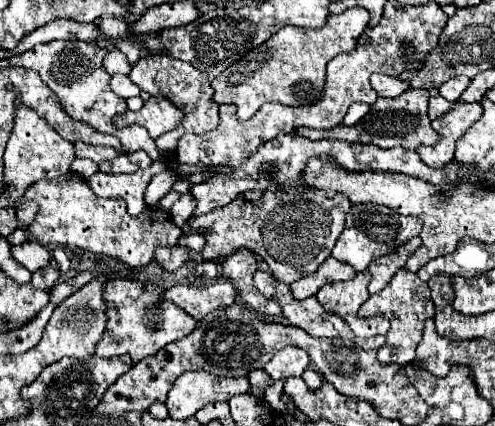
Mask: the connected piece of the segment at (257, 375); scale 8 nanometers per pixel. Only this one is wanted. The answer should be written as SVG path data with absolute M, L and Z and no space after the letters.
M257 369L257 371L251 371L249 373L249 383L251 383L251 393L257 395L257 397L263 397L263 389L271 385L271 377L263 371L263 369Z

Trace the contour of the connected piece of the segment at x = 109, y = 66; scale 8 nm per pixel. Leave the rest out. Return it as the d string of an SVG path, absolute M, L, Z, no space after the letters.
M97 39L95 45L107 49L107 55L105 55L105 61L103 61L103 67L109 75L115 75L115 73L129 73L131 71L131 63L127 61L127 57L109 41L105 39Z

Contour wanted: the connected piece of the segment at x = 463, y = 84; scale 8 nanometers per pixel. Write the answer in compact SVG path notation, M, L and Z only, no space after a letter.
M455 77L455 79L449 79L447 83L443 83L441 87L439 87L439 95L441 97L445 97L447 101L457 101L459 97L461 97L461 93L467 89L467 85L469 85L471 81L469 79L465 79L465 77Z

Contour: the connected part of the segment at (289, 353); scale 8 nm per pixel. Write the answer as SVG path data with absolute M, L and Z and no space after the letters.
M285 347L273 355L273 359L265 365L265 371L273 379L287 379L299 377L309 365L309 355L299 347Z

